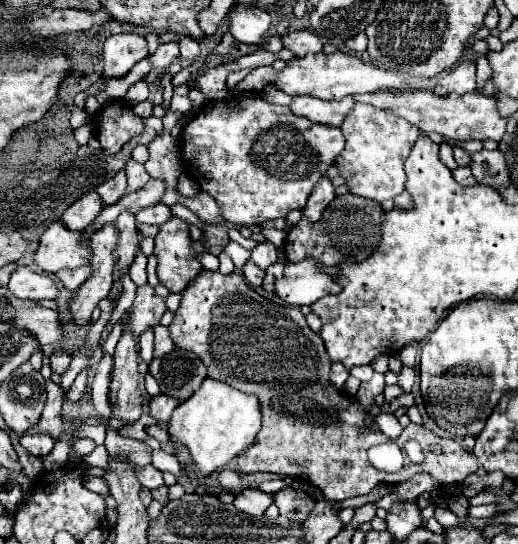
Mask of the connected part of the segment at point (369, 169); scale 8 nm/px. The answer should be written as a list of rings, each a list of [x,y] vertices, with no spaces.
[[[364,103],[354,105],[354,109],[342,121],[340,129],[346,137],[346,147],[336,157],[334,165],[338,167],[338,173],[346,179],[348,193],[378,203],[400,195],[406,183],[404,161],[410,155],[410,149],[416,143],[420,129],[416,129],[402,117],[392,117],[392,113],[382,113],[382,109]]]

